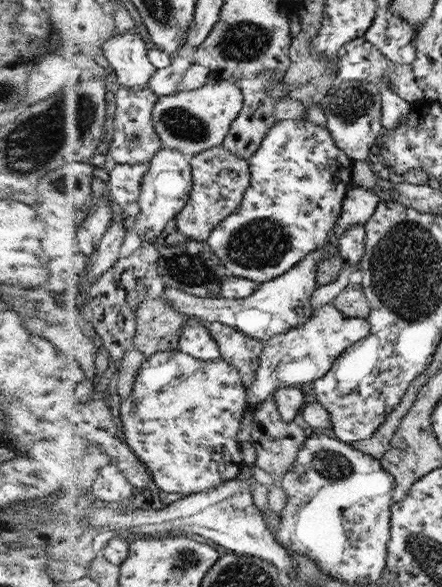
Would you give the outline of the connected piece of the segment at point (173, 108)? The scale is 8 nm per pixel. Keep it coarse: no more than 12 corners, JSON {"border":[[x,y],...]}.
{"border":[[238,78],[164,96],[164,147],[192,159],[224,144],[244,109]]}

